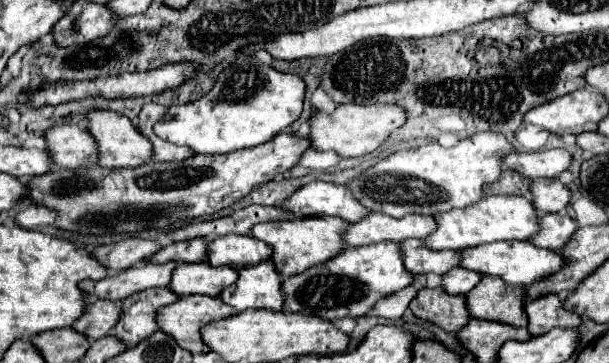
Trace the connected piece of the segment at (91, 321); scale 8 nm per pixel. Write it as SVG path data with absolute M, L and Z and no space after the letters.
M96 299L86 307L84 315L72 325L72 329L84 333L88 339L100 339L114 329L116 319L120 319L120 305Z

